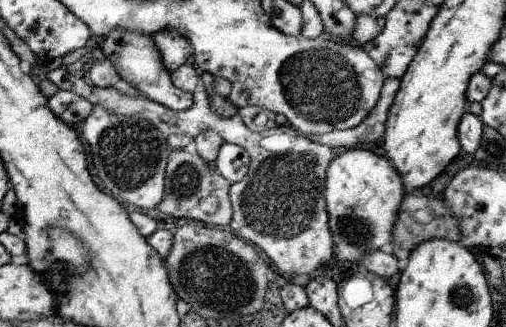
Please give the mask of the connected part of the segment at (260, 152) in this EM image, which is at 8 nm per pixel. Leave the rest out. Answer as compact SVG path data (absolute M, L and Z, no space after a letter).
M65 67L47 70L42 77L55 83L59 90L72 91L92 104L105 106L113 113L143 118L151 127L162 131L166 138L173 133L183 133L195 139L201 132L215 130L224 142L237 144L250 155L247 175L232 184L229 190L232 200L229 230L255 245L285 277L291 273L313 276L332 258L335 245L324 196L326 171L335 157L330 147L310 140L289 125L252 132L238 113L230 118L215 113L206 91L193 93L192 105L188 110L175 111L152 102L145 95L127 97L112 88L88 85L83 78L76 73L70 74Z

